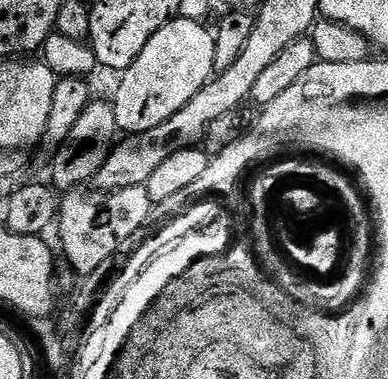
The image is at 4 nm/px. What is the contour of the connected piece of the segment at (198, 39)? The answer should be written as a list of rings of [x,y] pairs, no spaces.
[[[177,17],[172,19],[148,44],[144,52],[124,71],[121,71],[118,91],[112,95],[116,124],[123,135],[148,132],[156,124],[164,124],[168,116],[176,116],[214,74],[214,37],[201,21]]]

